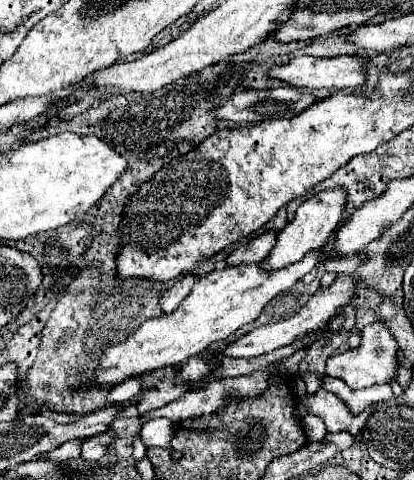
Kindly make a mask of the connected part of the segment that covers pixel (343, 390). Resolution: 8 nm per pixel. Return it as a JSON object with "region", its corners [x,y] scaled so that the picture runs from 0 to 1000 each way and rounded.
{"region":[[[800,783],[780,788],[780,808],[814,821],[843,846],[853,867],[872,863],[886,846],[940,833],[949,825],[944,804],[901,804],[901,808],[877,808],[877,813],[848,813],[824,788],[800,788]]]}

